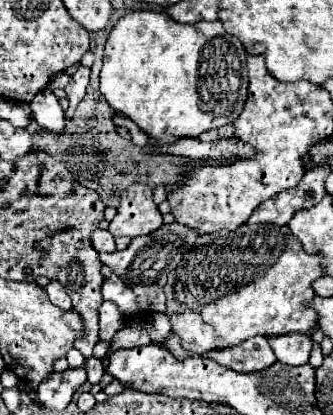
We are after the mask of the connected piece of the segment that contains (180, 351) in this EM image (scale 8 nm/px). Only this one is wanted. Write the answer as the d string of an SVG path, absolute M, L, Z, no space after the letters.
M169 335L169 339L165 341L165 343L161 343L165 349L169 349L169 351L173 351L177 357L191 357L191 353L189 351L185 351L181 345L179 345L179 339L175 337L175 335Z

